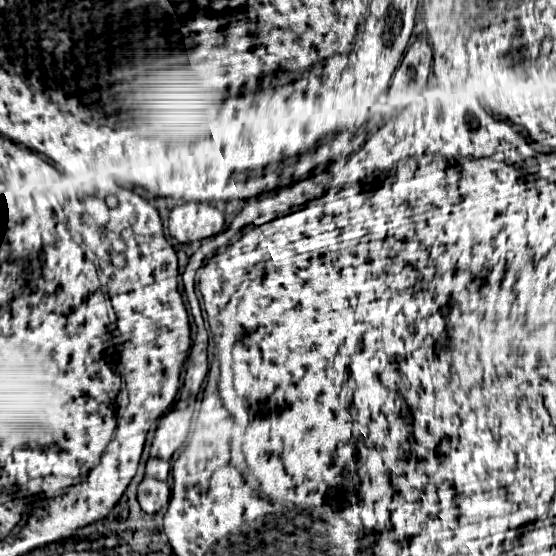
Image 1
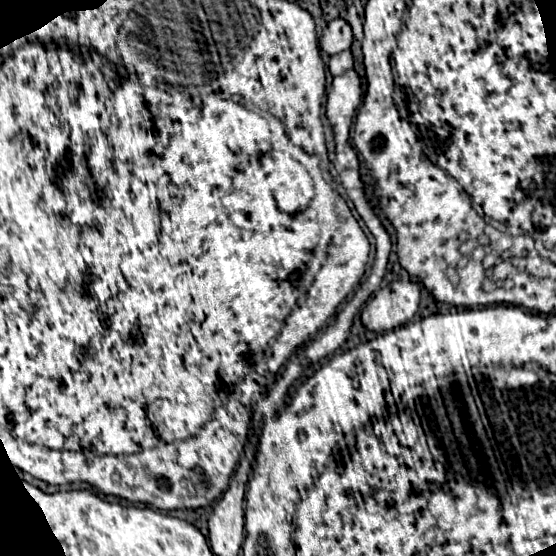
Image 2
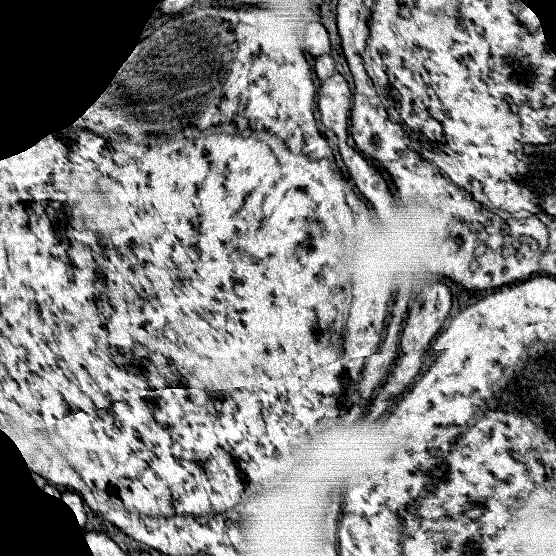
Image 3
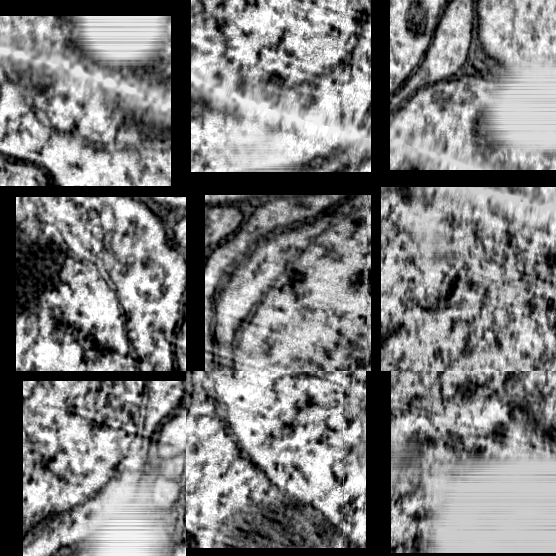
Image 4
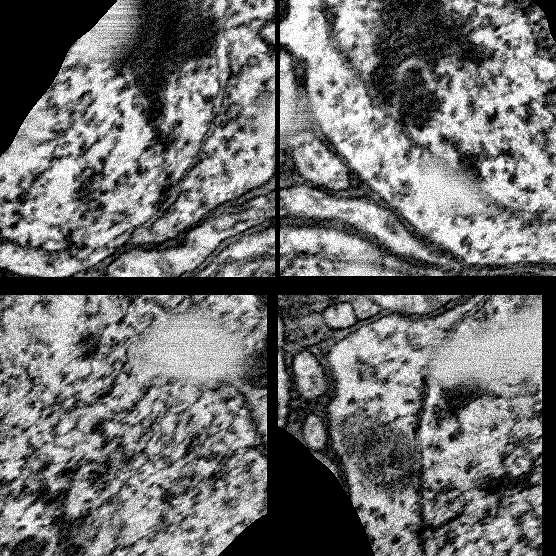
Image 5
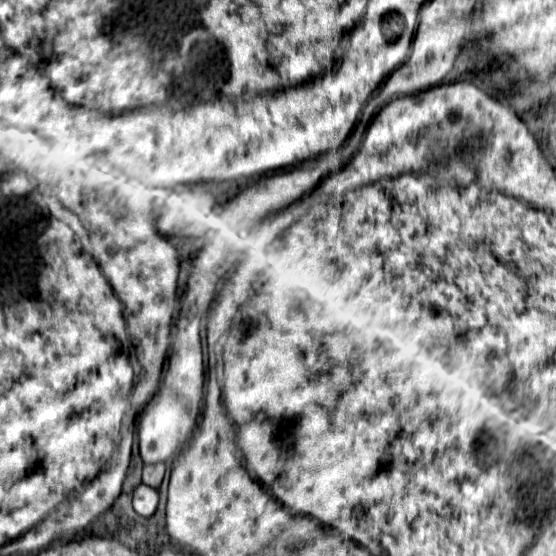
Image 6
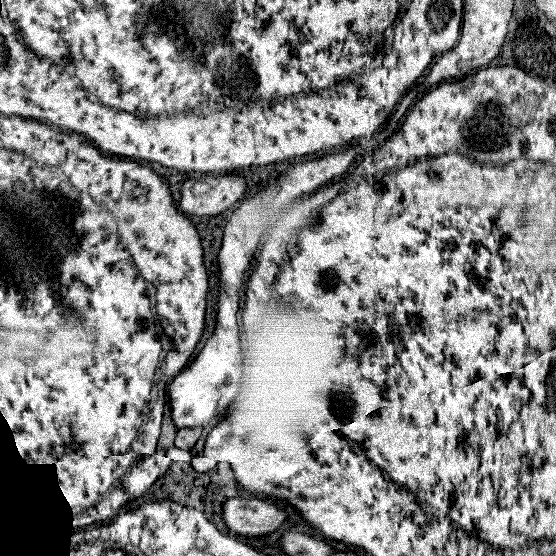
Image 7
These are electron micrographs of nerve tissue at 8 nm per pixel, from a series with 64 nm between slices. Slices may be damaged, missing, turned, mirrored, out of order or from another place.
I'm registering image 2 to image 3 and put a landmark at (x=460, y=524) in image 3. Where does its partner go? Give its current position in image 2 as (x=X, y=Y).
(x=337, y=513)

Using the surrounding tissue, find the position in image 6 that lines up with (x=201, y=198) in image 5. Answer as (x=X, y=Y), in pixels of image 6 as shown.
(x=151, y=324)

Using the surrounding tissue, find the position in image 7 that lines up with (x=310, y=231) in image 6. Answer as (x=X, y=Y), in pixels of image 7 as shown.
(x=344, y=210)

